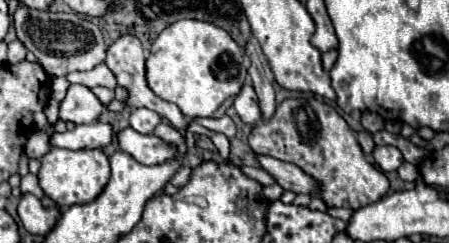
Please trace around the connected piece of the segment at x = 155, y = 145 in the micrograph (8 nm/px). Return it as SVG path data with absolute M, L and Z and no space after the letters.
M125 127L117 133L117 143L121 151L127 151L135 161L143 165L157 165L175 155L175 149L163 143L159 137L137 133L131 127Z

